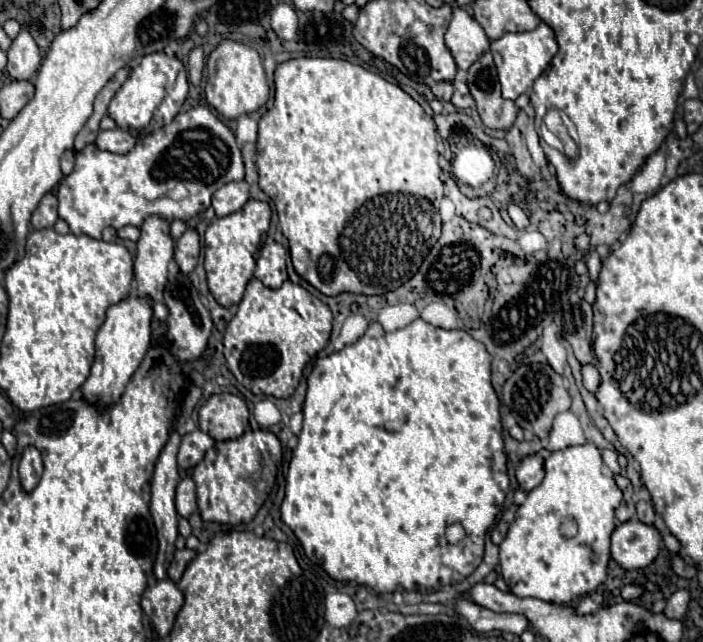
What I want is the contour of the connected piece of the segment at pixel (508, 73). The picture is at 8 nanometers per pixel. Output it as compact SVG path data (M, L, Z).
M539 24L531 32L519 32L519 34L505 34L503 38L491 42L491 52L495 56L495 66L499 72L499 82L503 90L503 98L517 100L521 94L525 94L533 82L545 72L553 56L557 54L557 40L553 30L547 24Z

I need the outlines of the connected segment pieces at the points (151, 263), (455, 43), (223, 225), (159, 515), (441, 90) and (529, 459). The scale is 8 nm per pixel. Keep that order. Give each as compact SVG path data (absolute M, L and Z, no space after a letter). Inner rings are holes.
M147 216L141 230L141 238L137 240L137 254L135 254L135 280L137 280L137 292L139 296L151 296L153 298L153 318L165 320L167 308L163 302L163 286L167 284L167 264L173 258L173 236L169 232L169 220L163 220L161 216Z
M463 8L453 10L453 20L445 34L445 44L451 50L459 70L469 70L469 66L489 50L489 40L479 26L479 22Z
M249 200L239 212L217 218L207 226L205 232L205 270L209 290L221 306L239 304L245 286L255 270L255 254L261 244L263 232L267 232L271 220L271 208L267 202Z
M173 430L169 442L165 444L157 464L155 464L155 474L151 480L151 516L157 528L157 542L159 542L159 550L157 550L157 558L153 564L153 576L155 580L165 580L167 578L167 566L173 560L173 552L175 552L175 538L178 537L178 520L179 514L175 510L175 488L179 482L179 472L177 472L177 448L179 448L179 434Z
M437 82L437 84L433 84L431 92L435 94L437 100L449 102L451 100L451 94L453 94L453 86L451 86L451 82Z
M529 454L521 460L521 466L515 470L515 478L521 490L531 492L543 480L543 458L539 454Z

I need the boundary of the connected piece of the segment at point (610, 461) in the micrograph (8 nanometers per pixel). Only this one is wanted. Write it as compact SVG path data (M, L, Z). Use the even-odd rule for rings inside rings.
M603 450L601 454L603 454L603 462L605 462L607 470L609 470L611 474L619 474L621 468L619 468L619 464L617 464L617 454L615 454L615 450Z

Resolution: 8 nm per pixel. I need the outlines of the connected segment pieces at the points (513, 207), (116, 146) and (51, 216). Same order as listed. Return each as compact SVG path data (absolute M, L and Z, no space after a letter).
M509 202L509 204L507 204L507 212L509 212L509 216L511 216L513 224L515 224L519 230L523 230L523 228L527 228L527 226L529 226L529 218L527 218L527 214L525 214L517 204Z
M119 128L99 130L97 140L95 140L95 146L99 150L107 150L107 152L113 152L113 154L125 154L125 152L133 150L135 144L137 144L137 140L131 134L119 130Z
M49 192L43 196L41 204L37 206L37 210L33 212L31 224L35 230L43 230L43 228L51 228L57 222L57 198Z

